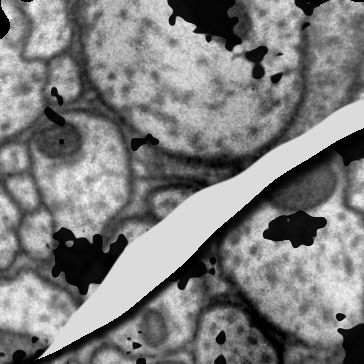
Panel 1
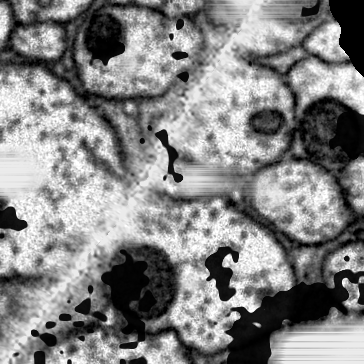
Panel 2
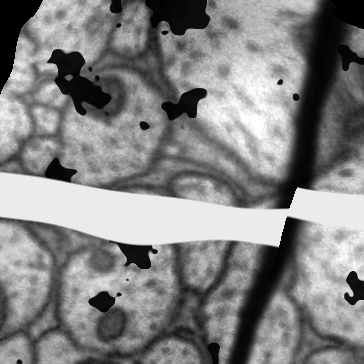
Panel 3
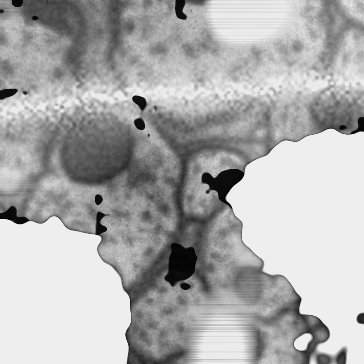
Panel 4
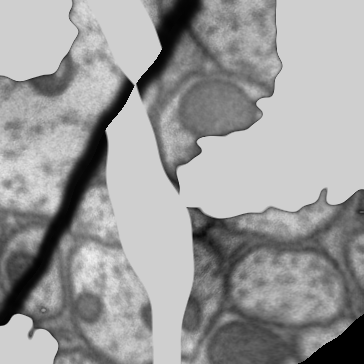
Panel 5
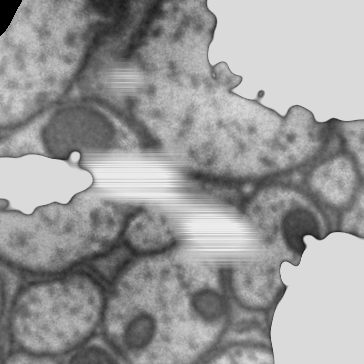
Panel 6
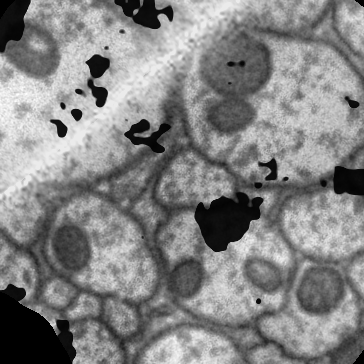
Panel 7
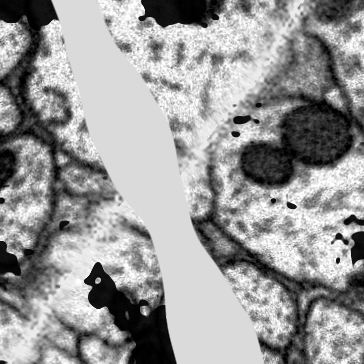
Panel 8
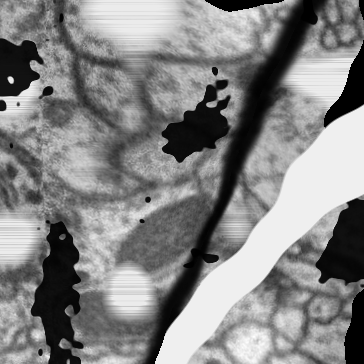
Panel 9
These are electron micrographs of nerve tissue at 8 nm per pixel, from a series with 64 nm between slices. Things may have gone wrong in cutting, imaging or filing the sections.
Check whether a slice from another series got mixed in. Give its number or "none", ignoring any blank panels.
9

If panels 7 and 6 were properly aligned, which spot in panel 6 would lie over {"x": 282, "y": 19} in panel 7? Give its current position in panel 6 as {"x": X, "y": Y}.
{"x": 15, "y": 110}

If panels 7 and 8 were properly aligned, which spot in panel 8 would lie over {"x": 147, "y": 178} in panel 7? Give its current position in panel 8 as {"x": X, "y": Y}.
{"x": 95, "y": 189}

